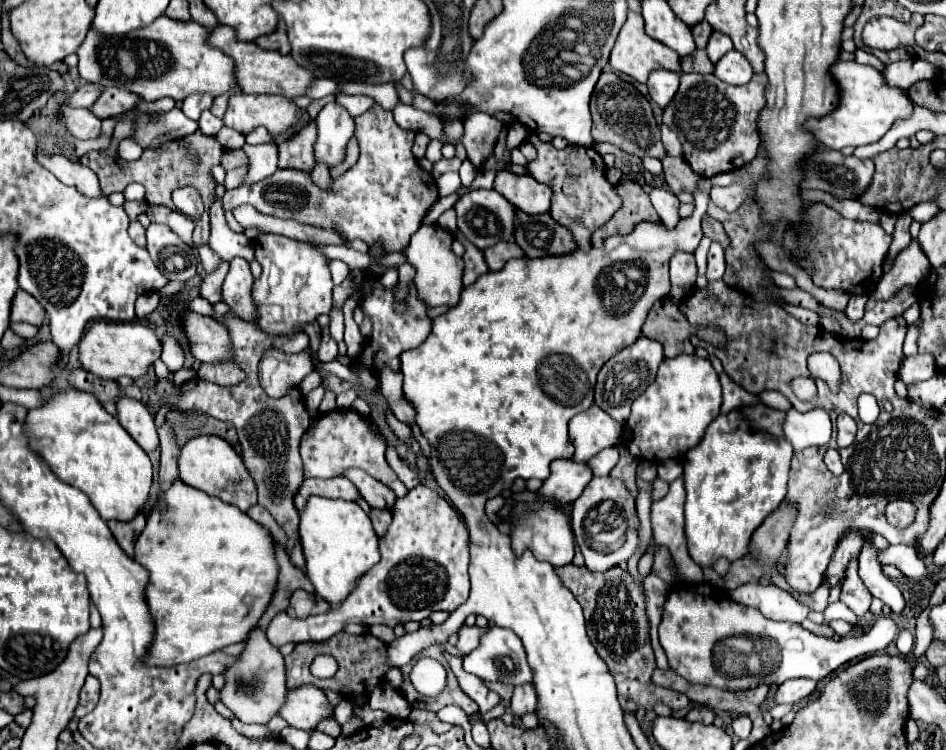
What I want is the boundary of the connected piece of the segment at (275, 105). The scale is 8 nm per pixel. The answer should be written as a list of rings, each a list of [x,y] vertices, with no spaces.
[[[235,94],[229,98],[223,116],[225,126],[249,134],[257,126],[265,126],[269,134],[285,132],[299,118],[299,108],[285,96],[265,94]]]

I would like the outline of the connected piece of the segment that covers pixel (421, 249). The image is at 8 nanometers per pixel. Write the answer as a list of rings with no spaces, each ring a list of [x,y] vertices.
[[[421,226],[413,238],[411,244],[405,250],[407,262],[413,264],[417,268],[417,276],[415,276],[415,284],[419,290],[419,296],[423,298],[423,302],[427,302],[427,306],[457,306],[463,284],[461,284],[461,276],[463,276],[463,260],[457,258],[451,252],[451,242],[453,242],[453,234],[441,226]]]

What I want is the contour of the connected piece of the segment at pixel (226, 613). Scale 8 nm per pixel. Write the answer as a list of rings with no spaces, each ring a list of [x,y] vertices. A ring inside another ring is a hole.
[[[175,480],[165,492],[163,502],[155,506],[145,530],[135,542],[133,558],[149,572],[145,602],[155,624],[153,642],[143,656],[145,666],[175,666],[207,656],[223,646],[243,642],[249,630],[253,630],[263,616],[279,572],[273,540],[261,524],[251,520],[237,506],[207,496],[181,480]]]

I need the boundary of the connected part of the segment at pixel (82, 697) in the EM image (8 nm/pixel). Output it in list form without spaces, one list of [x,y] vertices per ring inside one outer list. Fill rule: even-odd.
[[[87,676],[81,694],[79,694],[79,704],[75,708],[75,716],[73,718],[83,718],[85,714],[89,714],[99,702],[99,682],[93,676]]]

